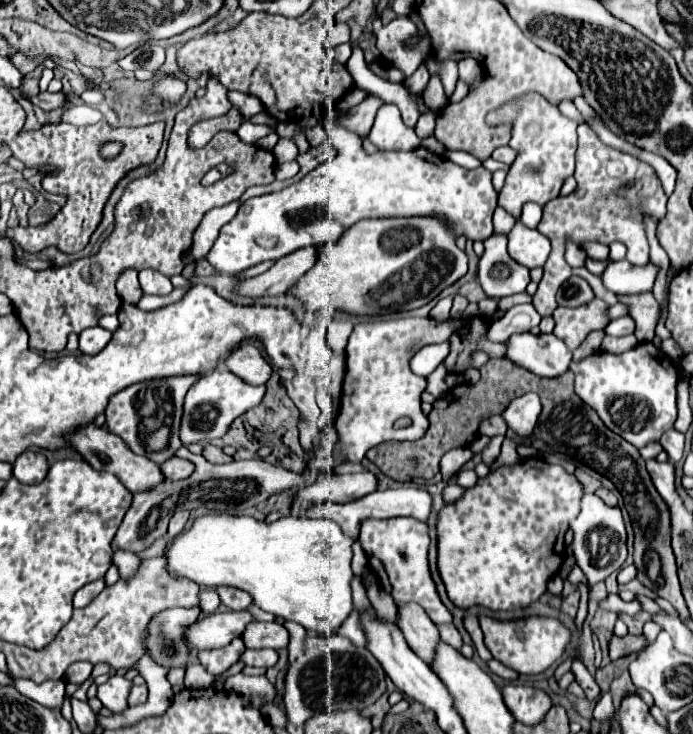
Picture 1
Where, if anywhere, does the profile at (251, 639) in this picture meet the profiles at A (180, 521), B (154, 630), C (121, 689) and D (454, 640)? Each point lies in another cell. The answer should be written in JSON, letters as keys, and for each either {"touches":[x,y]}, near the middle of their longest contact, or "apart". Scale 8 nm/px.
{"A":"apart","B":"apart","C":"apart","D":"apart"}

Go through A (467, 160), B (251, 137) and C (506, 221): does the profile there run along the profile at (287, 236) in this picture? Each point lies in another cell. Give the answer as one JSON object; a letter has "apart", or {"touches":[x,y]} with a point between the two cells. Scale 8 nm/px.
{"A":{"touches":[460,165]},"B":"apart","C":{"touches":[492,220]}}

